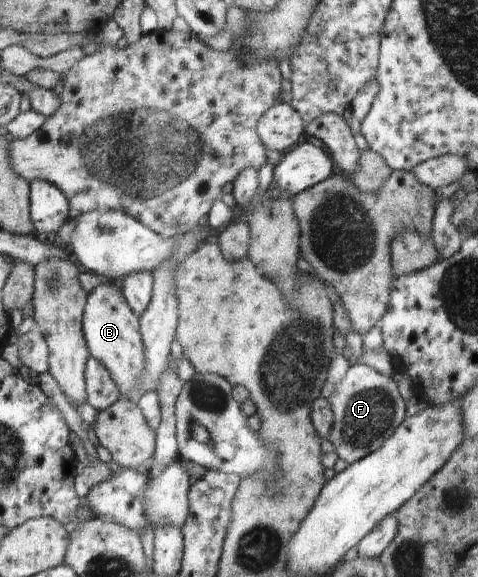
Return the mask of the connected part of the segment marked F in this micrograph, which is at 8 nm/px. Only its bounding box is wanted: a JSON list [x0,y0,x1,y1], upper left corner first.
[328,360,406,464]

